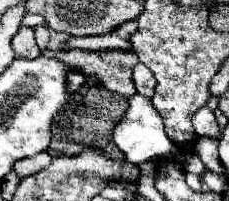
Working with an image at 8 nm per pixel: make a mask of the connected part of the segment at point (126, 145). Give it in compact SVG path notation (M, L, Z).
M133 95L129 97L129 109L125 113L125 119L122 119L113 129L113 141L131 163L143 163L147 159L177 159L185 165L185 169L189 173L201 175L201 171L205 171L205 165L201 163L201 159L195 153L183 153L175 143L171 143L171 139L165 135L163 129L163 119L161 115L157 115L151 99L143 97L143 95Z

